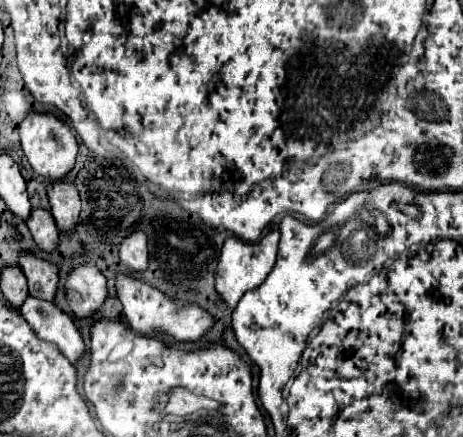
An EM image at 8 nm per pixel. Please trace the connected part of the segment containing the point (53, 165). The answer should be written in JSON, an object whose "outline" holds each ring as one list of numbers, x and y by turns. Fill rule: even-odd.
{"outline":[[36,110,28,112,28,116,20,124,20,142,34,172,46,176,48,180,62,180,74,166,78,152,76,136,72,134,70,126,52,112,36,112]]}

